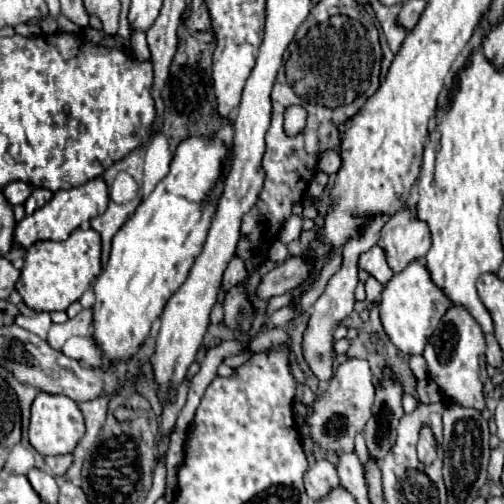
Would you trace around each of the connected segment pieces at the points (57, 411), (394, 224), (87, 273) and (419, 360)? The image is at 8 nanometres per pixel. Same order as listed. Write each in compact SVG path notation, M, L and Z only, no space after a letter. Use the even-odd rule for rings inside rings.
M38 392L38 396L32 402L32 416L28 426L28 436L32 448L36 448L42 456L56 456L56 454L70 454L78 440L84 436L84 418L80 414L80 408L76 402L72 402L68 396L62 394L44 394Z
M404 206L384 226L380 242L388 266L394 274L402 272L410 262L422 260L430 250L430 230L420 222L414 206Z
M78 228L64 242L46 240L32 244L26 250L24 268L20 272L20 280L16 282L16 290L24 304L36 312L66 310L90 288L100 270L100 234L96 234L92 228Z
M410 356L410 370L414 372L414 376L418 380L424 380L426 378L426 372L428 372L424 358L422 356Z

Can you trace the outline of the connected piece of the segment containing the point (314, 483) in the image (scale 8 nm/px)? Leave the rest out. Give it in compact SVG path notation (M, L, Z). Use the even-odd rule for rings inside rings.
M318 460L304 474L304 486L306 486L310 500L324 500L330 494L330 490L340 486L336 468L328 460Z

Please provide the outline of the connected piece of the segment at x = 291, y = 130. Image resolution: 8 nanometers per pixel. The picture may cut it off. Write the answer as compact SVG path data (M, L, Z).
M290 106L284 112L284 132L296 136L306 126L306 110L302 106Z

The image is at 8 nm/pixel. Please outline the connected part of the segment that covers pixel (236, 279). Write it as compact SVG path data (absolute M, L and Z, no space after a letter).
M234 256L232 262L228 264L226 272L224 272L224 278L222 278L222 290L226 292L230 286L240 284L244 278L246 278L246 266L244 266L244 262L240 262L240 258Z

